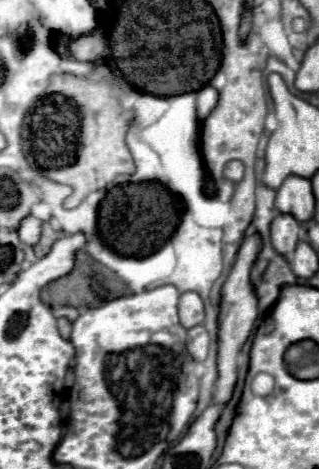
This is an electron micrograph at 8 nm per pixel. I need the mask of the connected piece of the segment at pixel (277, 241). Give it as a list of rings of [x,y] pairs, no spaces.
[[[279,213],[273,219],[273,223],[271,223],[271,243],[281,255],[289,257],[295,251],[299,227],[301,227],[299,221],[293,215],[287,215],[287,213]]]

